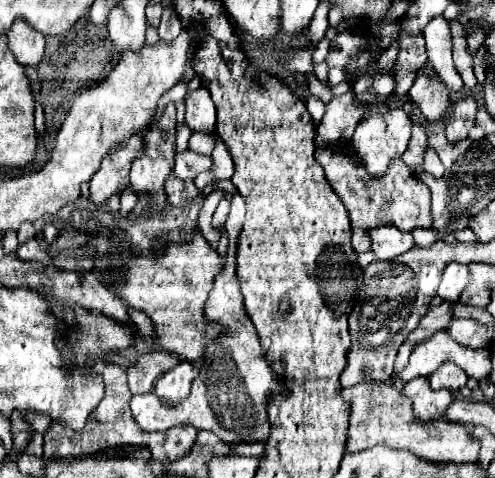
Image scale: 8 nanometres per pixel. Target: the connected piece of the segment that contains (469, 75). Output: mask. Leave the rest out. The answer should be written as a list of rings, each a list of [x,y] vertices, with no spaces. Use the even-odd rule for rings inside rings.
[[[452,22],[450,30],[452,30],[452,42],[454,42],[454,64],[456,64],[456,70],[462,76],[466,88],[472,88],[472,86],[476,86],[476,78],[474,78],[474,72],[472,72],[472,56],[466,52],[464,30],[456,22]]]

